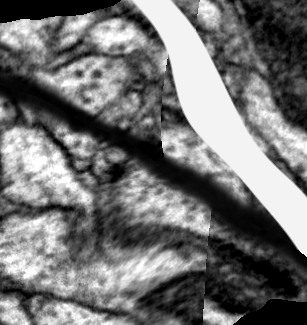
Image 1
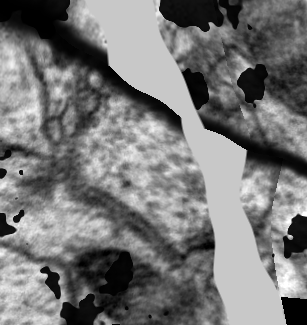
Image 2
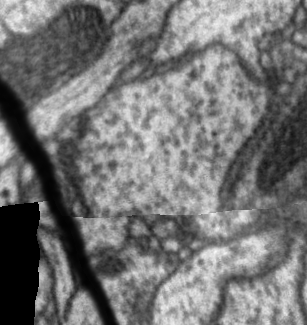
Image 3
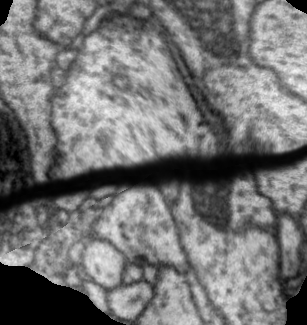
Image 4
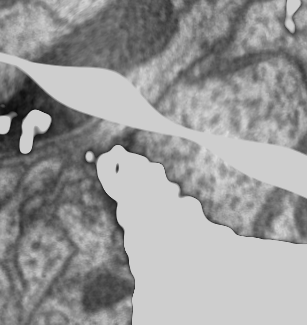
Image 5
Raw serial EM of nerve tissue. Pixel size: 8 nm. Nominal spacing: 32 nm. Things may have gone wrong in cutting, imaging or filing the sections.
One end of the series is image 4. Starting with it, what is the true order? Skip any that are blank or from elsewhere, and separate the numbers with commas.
4, 2, 1, 5, 3

